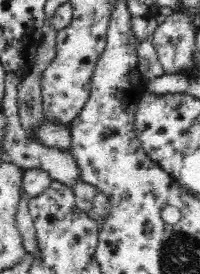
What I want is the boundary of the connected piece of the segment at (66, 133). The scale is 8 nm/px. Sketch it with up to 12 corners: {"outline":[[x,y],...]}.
{"outline":[[44,114],[32,128],[48,149],[69,152],[71,124]]}

